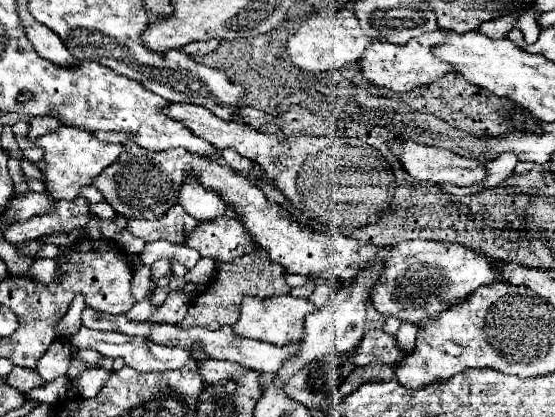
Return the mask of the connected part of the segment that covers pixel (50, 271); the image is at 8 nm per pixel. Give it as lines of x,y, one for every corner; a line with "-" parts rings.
37,258
31,268
31,276
35,276
41,284
51,284
59,280
59,260
57,258

